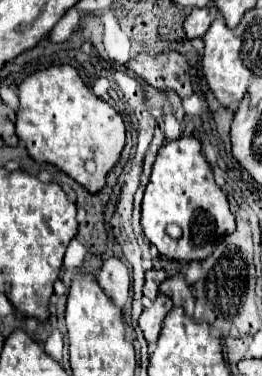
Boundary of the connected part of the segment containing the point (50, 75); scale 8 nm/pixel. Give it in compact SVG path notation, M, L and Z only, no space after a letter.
M69 64L49 66L27 76L19 84L17 94L17 136L25 144L29 156L37 162L59 166L89 192L101 190L107 172L119 160L125 146L125 126L117 110L97 98L79 70Z

